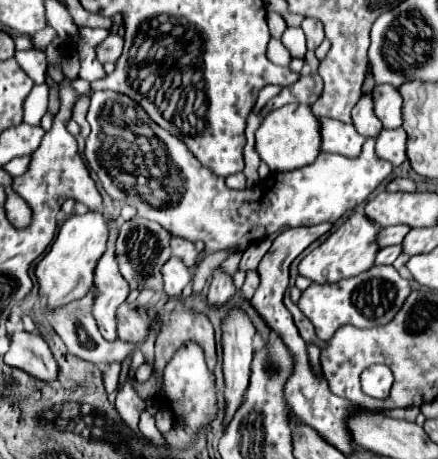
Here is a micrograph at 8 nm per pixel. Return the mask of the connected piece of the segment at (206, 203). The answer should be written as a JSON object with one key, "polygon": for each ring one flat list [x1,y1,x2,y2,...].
{"polygon":[[115,91,93,93,91,105,87,111,87,123,91,125,91,133,85,139,83,153,85,153,87,165,97,173,107,195,111,199,117,199,121,203,135,207,137,215,157,221,171,235,183,237,191,243,203,241,205,255,211,255,223,249,245,251,251,243,257,243,261,239,267,239,279,233,281,229,289,229,297,225,299,227,317,225,325,221,335,223,349,209,355,209,359,203,363,203,379,187,379,183,393,171,393,165,389,161,379,159,375,155,375,140,367,138,362,146,361,159,347,159,343,155,321,151,315,163,307,167,287,171,287,173,271,173,267,181,259,181,253,189,237,191,237,189,229,189,223,177,217,177,211,171,207,171,207,167,203,167,197,161,197,157,185,147,185,143,181,143,181,139,157,127,157,123,153,123,153,119,145,115,145,109,137,101,129,99,127,95,117,95]]}

